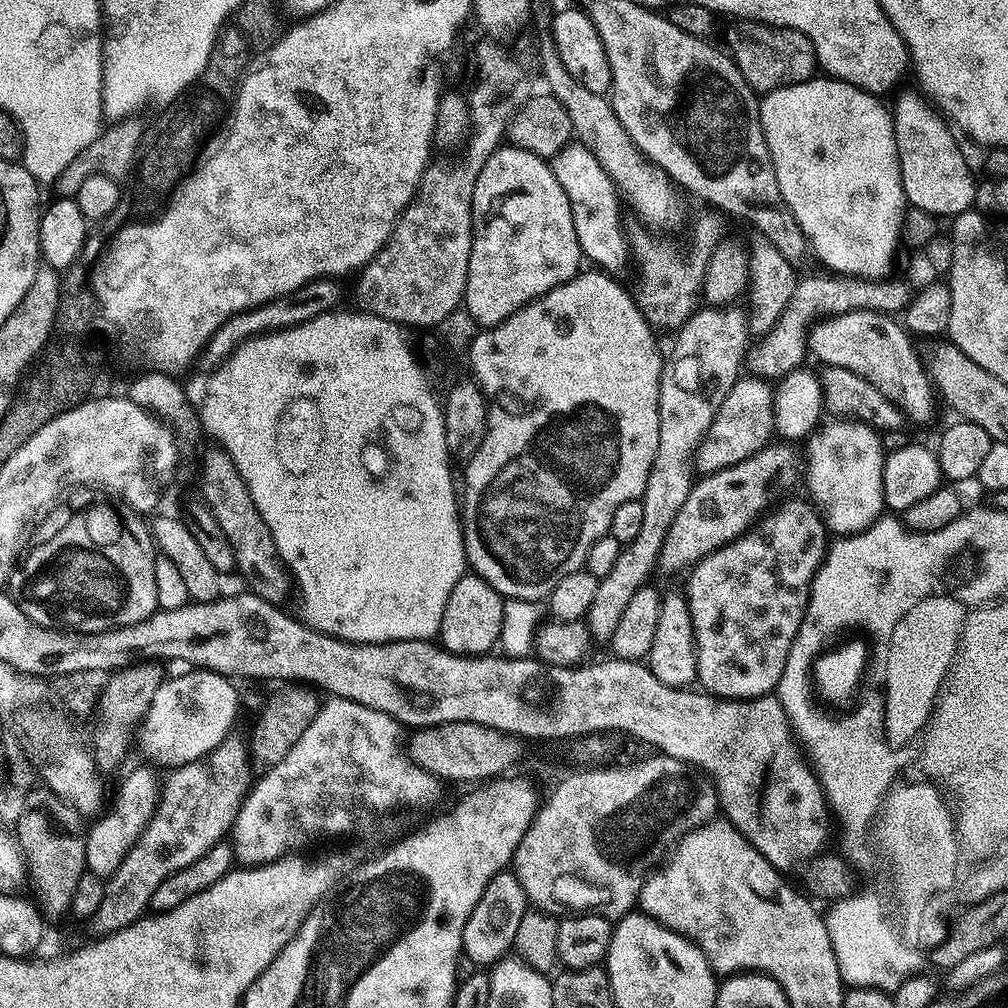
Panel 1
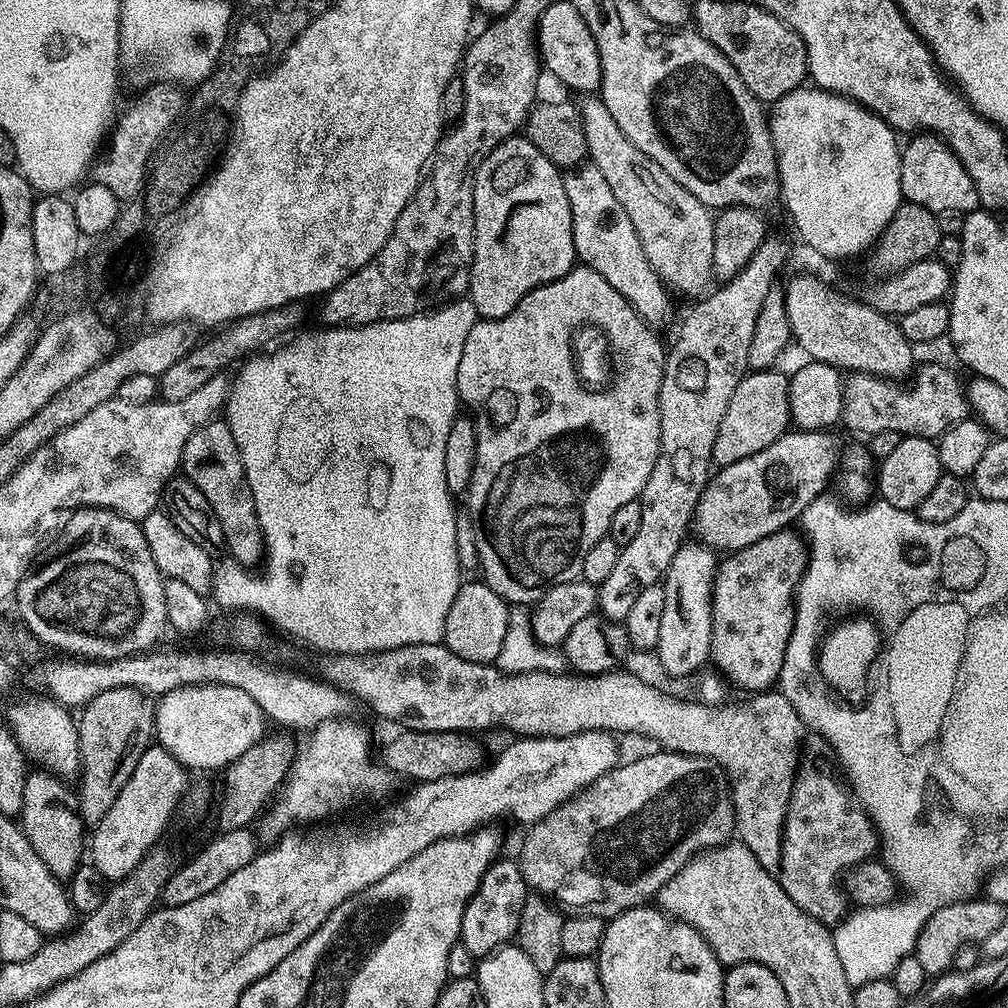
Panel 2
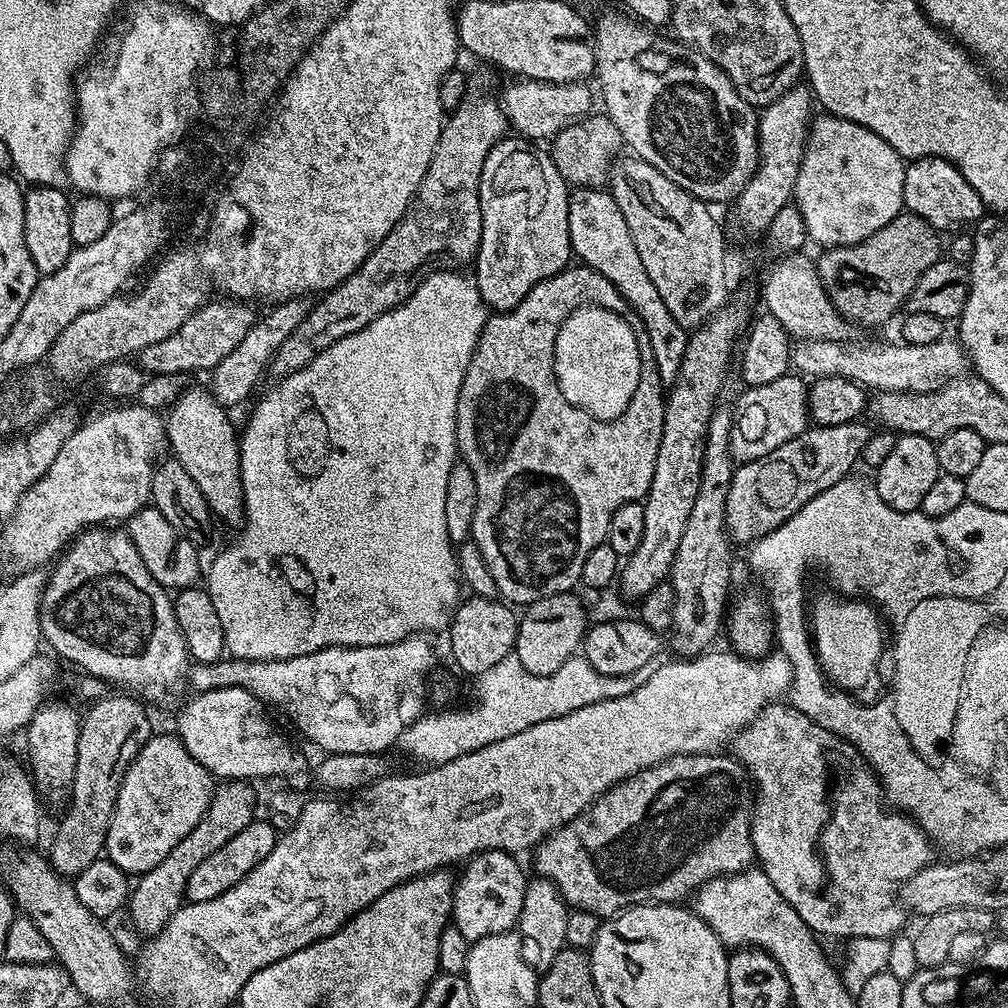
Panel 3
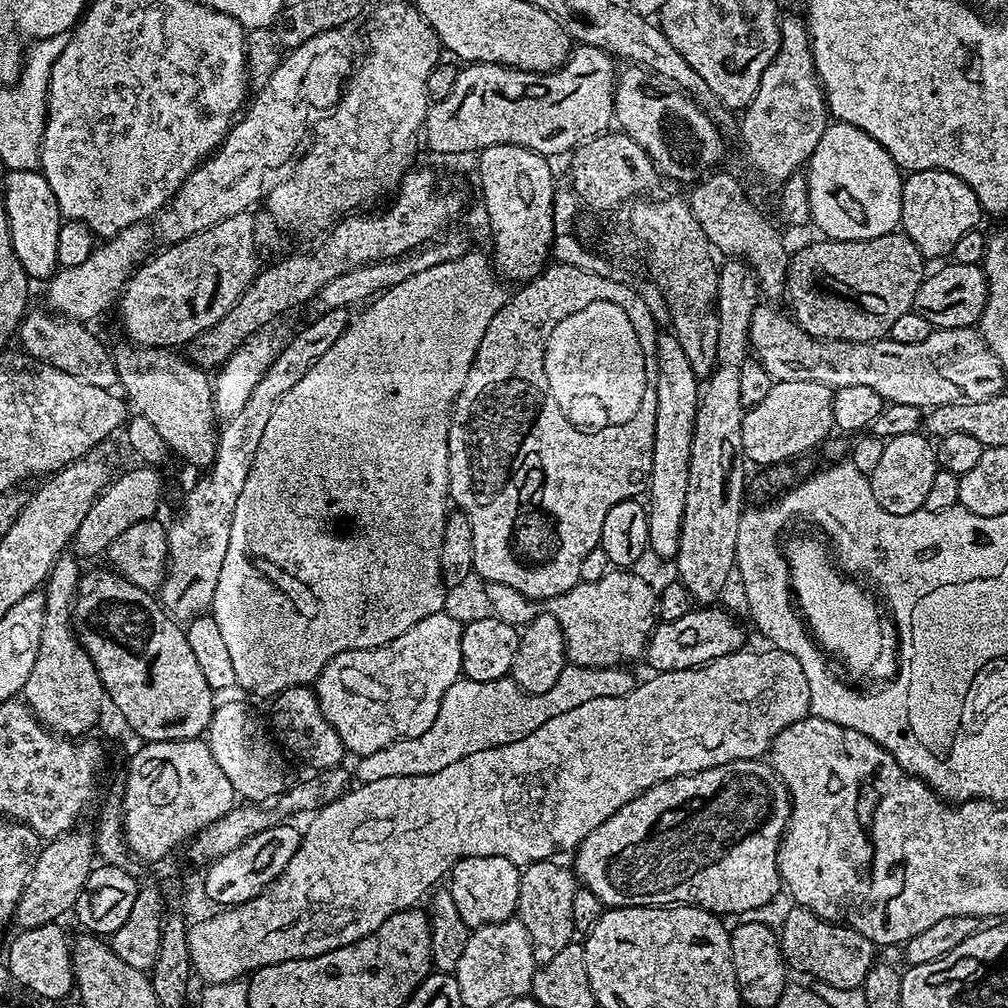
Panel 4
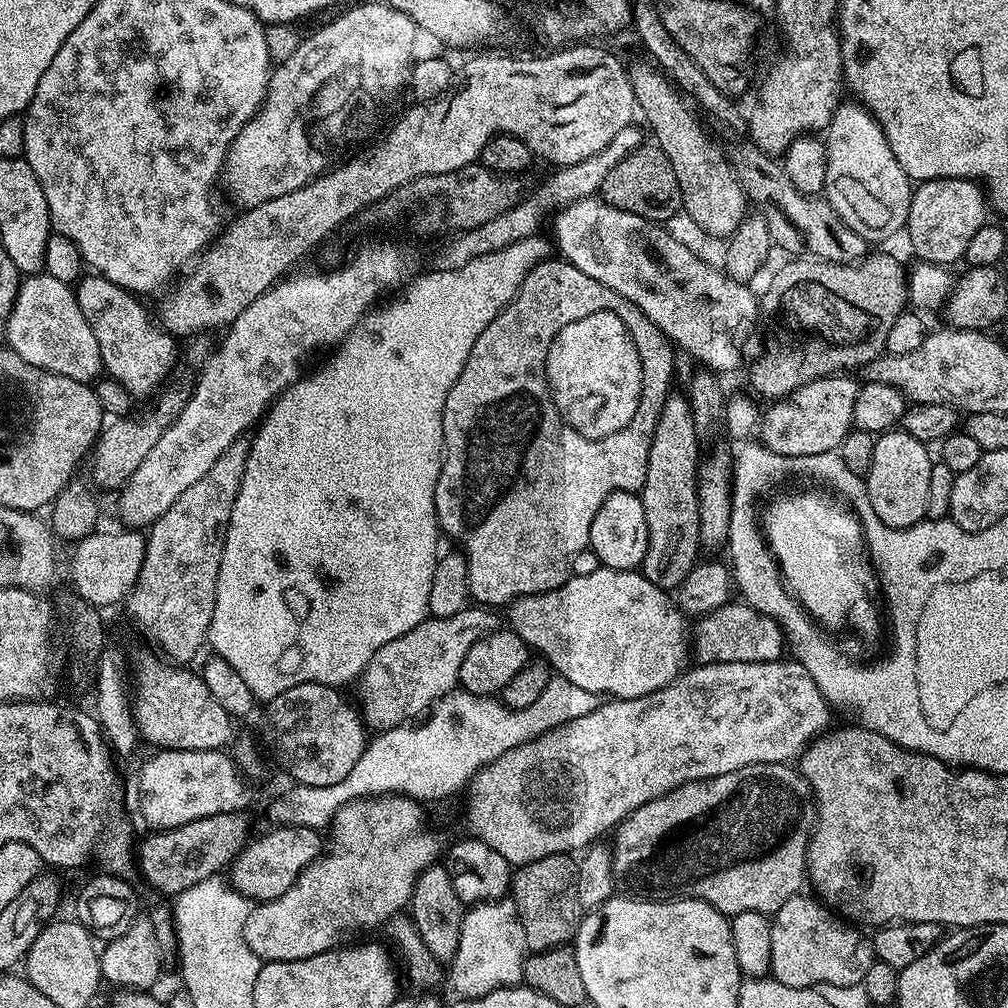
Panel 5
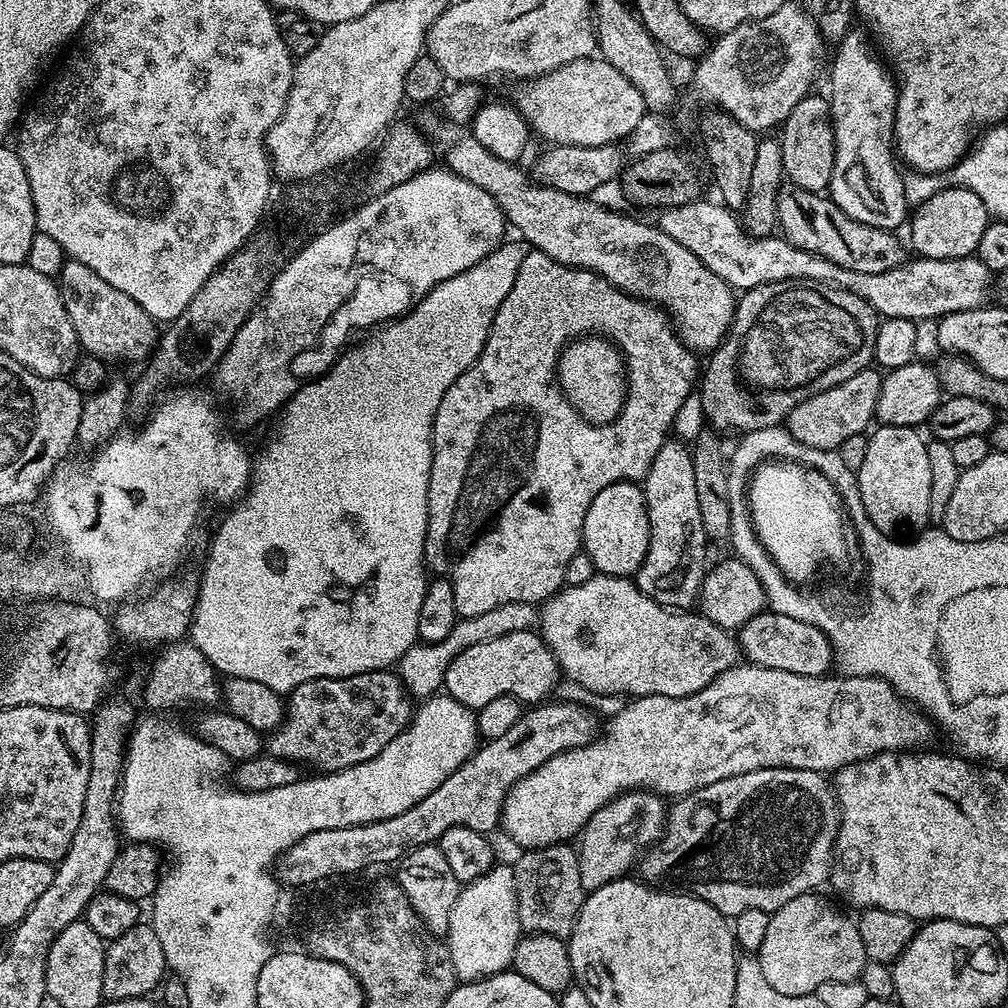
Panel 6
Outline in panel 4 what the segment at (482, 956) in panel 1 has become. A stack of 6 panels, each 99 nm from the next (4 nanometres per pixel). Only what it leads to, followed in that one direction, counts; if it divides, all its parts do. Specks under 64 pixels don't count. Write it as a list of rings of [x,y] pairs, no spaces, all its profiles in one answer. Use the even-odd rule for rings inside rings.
[[[497,856],[461,858],[452,867],[446,891],[454,898],[454,906],[458,906],[458,914],[462,914],[462,922],[466,922],[470,930],[475,930],[487,924],[511,920],[516,916],[520,874],[521,869],[517,864],[506,858]]]

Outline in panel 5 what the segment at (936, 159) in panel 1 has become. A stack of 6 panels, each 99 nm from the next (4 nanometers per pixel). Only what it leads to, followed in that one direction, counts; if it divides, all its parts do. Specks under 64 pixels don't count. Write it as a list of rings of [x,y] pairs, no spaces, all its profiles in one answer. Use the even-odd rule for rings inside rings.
[[[942,178],[917,183],[912,193],[906,225],[908,240],[916,251],[915,259],[926,264],[945,266],[955,265],[955,260],[963,261],[974,230],[986,223],[984,208],[986,196],[975,180]]]

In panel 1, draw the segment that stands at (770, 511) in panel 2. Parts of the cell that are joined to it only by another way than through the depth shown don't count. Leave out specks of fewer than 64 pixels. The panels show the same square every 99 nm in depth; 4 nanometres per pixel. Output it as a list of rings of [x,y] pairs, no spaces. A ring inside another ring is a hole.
[[[772,442],[734,466],[701,475],[693,483],[686,502],[682,502],[682,510],[678,510],[670,522],[658,557],[659,570],[683,573],[691,569],[703,556],[726,546],[747,531],[769,507],[768,495],[783,497],[787,493],[784,491],[796,480],[792,452],[788,448],[791,447]]]

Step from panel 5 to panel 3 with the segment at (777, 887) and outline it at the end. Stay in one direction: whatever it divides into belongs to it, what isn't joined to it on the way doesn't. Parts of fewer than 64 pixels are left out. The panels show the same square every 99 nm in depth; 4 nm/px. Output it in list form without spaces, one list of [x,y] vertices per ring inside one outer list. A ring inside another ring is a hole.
[[[705,754],[703,756],[671,756],[669,760],[663,760],[661,764],[650,766],[646,770],[636,772],[623,780],[621,784],[615,784],[609,792],[602,793],[594,803],[582,814],[578,814],[570,822],[566,822],[558,830],[554,830],[545,840],[541,840],[534,849],[536,855],[537,877],[554,882],[558,890],[564,895],[564,901],[569,909],[589,912],[601,918],[611,918],[625,908],[635,908],[637,904],[670,904],[680,902],[684,895],[695,893],[702,884],[709,880],[726,876],[734,872],[742,872],[753,863],[752,850],[752,810],[754,807],[754,785],[744,769],[743,764],[731,755]]]

